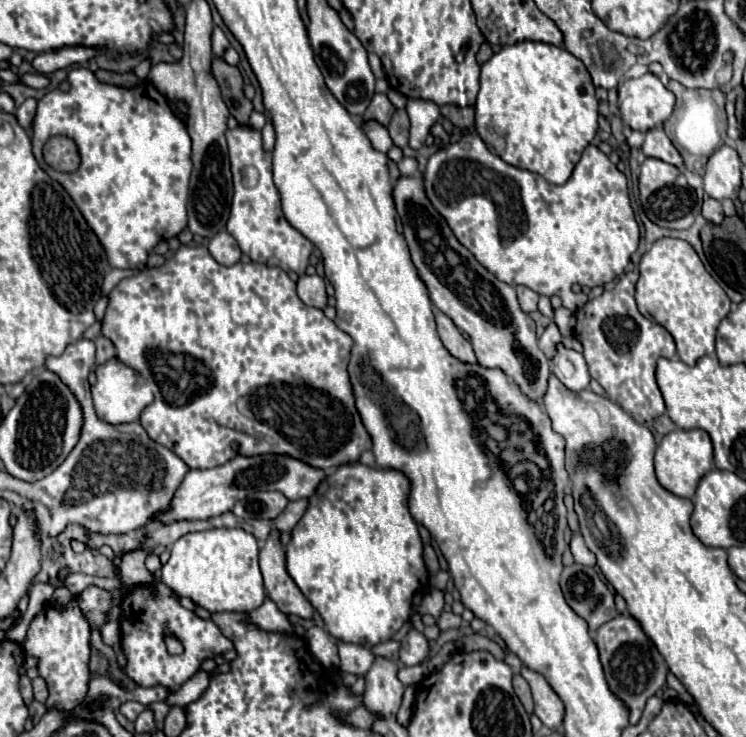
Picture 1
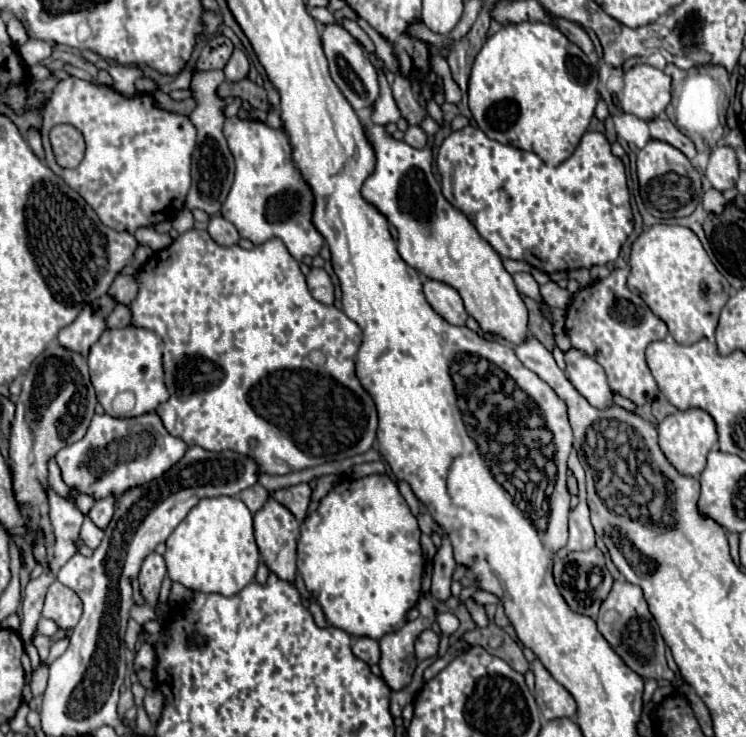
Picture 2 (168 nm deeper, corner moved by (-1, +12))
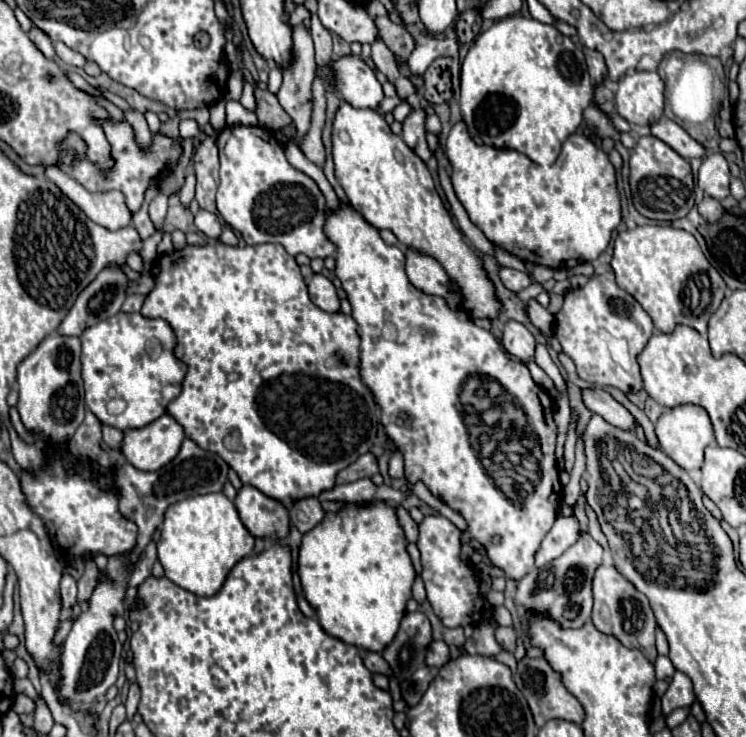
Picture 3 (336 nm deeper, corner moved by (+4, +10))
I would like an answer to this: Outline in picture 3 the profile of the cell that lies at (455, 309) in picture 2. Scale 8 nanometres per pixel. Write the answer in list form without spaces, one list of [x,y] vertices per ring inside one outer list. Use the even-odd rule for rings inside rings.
[[[406,248],[406,276],[408,280],[426,294],[444,296],[452,308],[458,308],[460,298],[448,286],[448,274],[444,272],[442,264],[424,252],[414,248]]]

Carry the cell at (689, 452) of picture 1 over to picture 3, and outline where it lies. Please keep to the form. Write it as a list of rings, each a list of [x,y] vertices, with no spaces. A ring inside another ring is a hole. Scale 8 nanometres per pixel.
[[[682,404],[664,412],[656,422],[656,436],[660,448],[684,470],[698,470],[704,462],[704,448],[716,442],[710,416],[706,414],[706,410],[702,410],[702,406],[694,404]]]

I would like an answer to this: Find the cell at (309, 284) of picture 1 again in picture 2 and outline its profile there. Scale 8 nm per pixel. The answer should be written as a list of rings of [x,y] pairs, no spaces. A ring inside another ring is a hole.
[[[311,268],[307,274],[307,286],[315,300],[323,304],[333,304],[333,284],[323,268]]]

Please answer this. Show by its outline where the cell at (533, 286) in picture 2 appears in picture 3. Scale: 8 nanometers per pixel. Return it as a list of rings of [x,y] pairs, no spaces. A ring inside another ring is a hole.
[[[500,268],[500,280],[512,292],[520,292],[522,288],[530,286],[530,276],[526,272],[512,270],[512,268]]]

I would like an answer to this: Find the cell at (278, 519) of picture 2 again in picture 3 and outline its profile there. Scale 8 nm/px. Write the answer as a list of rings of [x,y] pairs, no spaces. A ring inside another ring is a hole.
[[[240,486],[236,490],[234,506],[240,514],[240,520],[254,536],[272,536],[284,538],[290,528],[290,518],[282,502],[266,498],[254,486]]]

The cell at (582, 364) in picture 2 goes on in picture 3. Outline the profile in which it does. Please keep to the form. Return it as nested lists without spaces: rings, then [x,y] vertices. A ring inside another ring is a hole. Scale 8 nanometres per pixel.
[[[600,388],[584,390],[584,392],[582,392],[582,398],[584,398],[586,408],[590,408],[590,410],[596,412],[596,414],[600,414],[606,422],[614,424],[614,426],[620,428],[620,430],[630,430],[630,432],[634,432],[634,428],[636,428],[636,418],[634,418],[620,402],[616,402],[608,392],[604,392],[604,390],[600,390]]]

